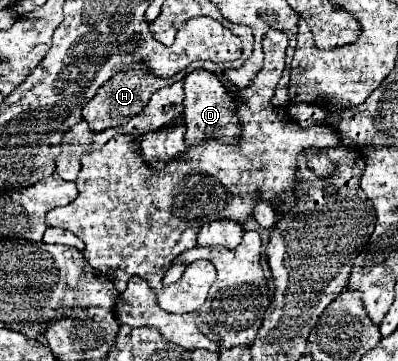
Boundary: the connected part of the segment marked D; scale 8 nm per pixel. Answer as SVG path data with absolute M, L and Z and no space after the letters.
M193 70L191 74L185 76L185 122L187 122L187 132L185 132L185 142L189 146L201 144L203 140L207 140L209 136L215 136L219 140L223 140L225 144L237 144L241 138L241 124L237 120L235 114L235 102L231 98L231 94L227 92L225 86L221 86L221 82L217 80L217 76L213 72L207 70Z

